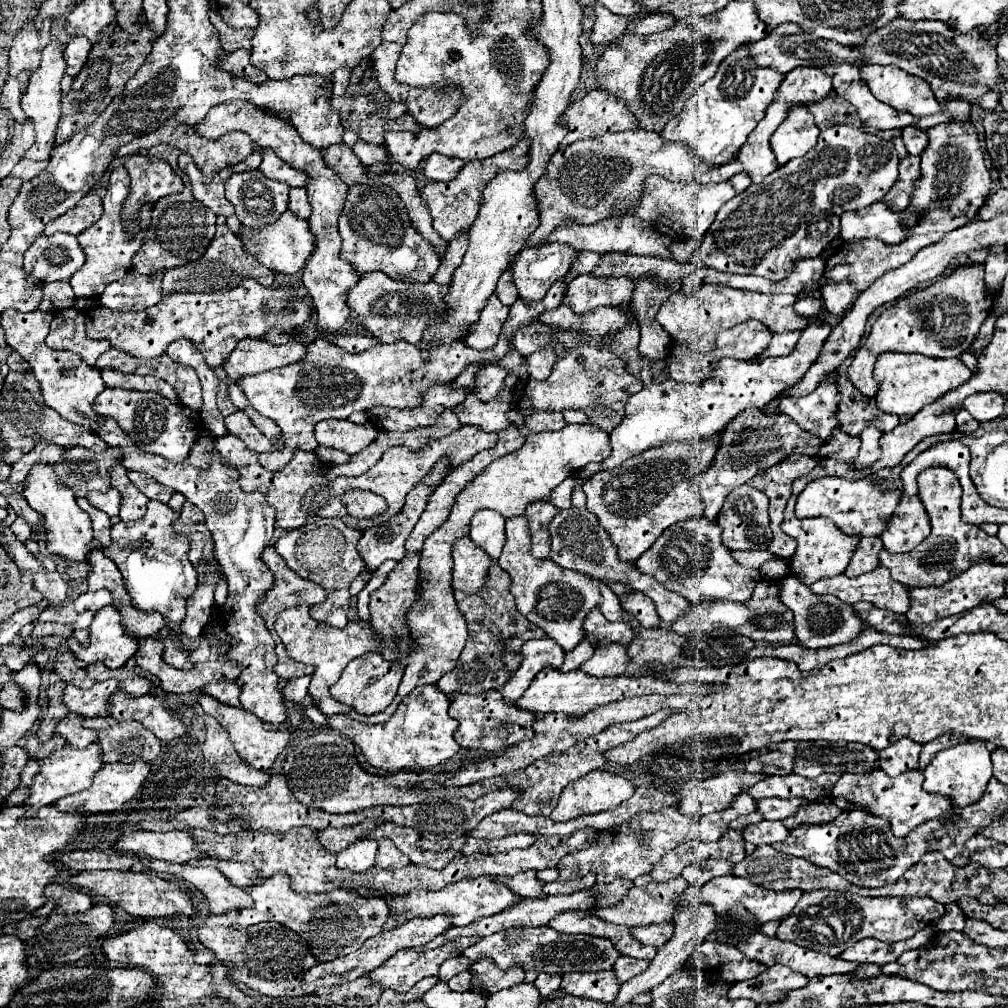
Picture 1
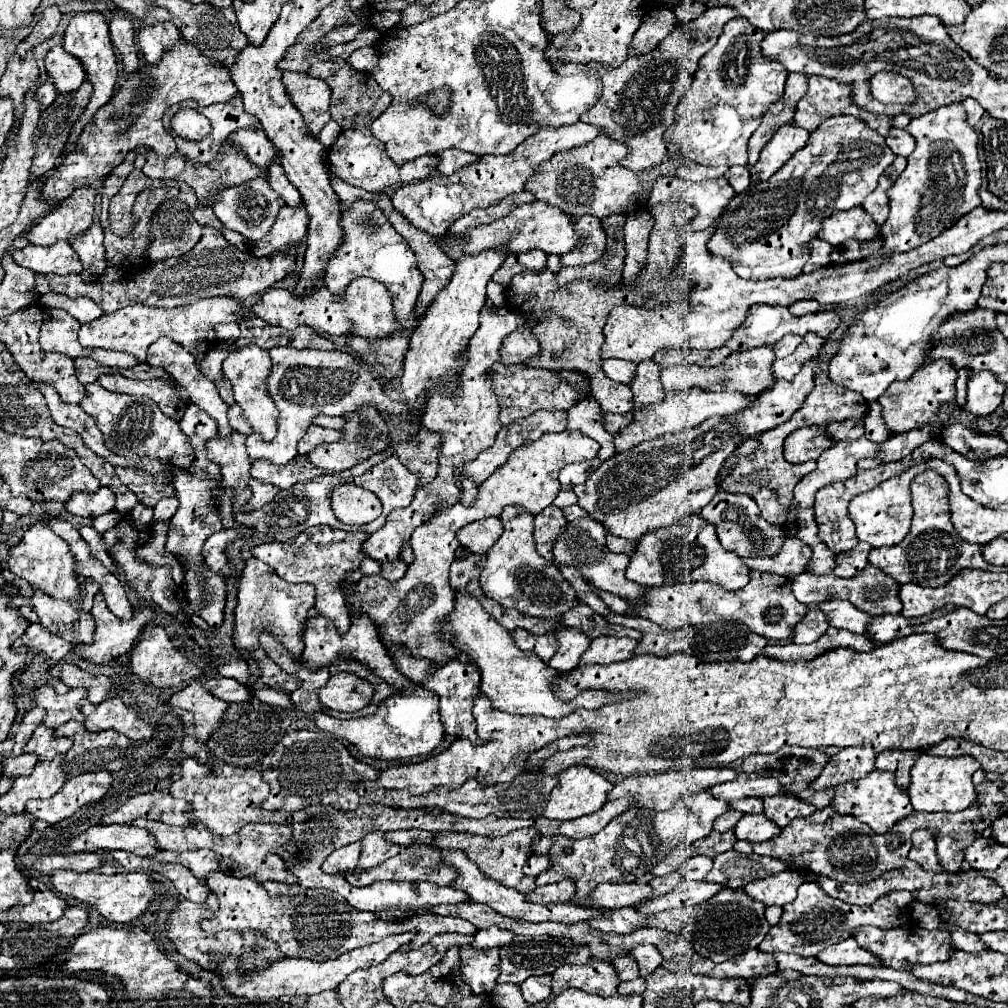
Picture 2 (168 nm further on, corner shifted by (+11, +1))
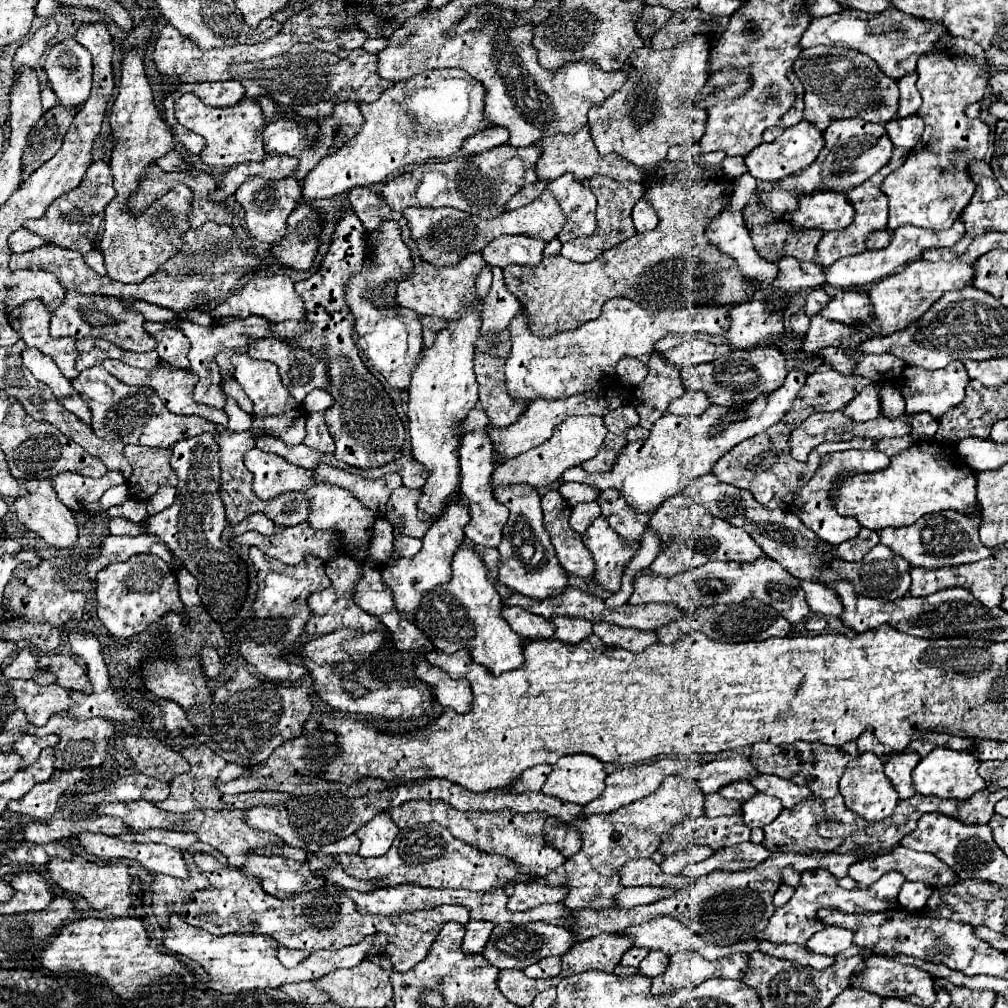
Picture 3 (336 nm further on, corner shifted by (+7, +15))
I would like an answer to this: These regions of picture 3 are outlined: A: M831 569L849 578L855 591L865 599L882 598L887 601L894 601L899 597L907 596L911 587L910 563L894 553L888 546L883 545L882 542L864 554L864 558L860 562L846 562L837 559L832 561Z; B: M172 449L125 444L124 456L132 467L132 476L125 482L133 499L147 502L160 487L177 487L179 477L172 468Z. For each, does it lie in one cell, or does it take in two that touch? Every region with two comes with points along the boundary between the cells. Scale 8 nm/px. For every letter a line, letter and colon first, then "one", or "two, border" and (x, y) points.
A: one
B: one

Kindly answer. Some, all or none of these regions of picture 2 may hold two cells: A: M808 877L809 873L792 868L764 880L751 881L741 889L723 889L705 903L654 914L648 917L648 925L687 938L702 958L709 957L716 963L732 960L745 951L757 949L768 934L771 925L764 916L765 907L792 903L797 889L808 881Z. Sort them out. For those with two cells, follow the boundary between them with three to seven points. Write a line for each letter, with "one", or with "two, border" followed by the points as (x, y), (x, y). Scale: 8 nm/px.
A: two, border (741, 887), (748, 895), (765, 906)

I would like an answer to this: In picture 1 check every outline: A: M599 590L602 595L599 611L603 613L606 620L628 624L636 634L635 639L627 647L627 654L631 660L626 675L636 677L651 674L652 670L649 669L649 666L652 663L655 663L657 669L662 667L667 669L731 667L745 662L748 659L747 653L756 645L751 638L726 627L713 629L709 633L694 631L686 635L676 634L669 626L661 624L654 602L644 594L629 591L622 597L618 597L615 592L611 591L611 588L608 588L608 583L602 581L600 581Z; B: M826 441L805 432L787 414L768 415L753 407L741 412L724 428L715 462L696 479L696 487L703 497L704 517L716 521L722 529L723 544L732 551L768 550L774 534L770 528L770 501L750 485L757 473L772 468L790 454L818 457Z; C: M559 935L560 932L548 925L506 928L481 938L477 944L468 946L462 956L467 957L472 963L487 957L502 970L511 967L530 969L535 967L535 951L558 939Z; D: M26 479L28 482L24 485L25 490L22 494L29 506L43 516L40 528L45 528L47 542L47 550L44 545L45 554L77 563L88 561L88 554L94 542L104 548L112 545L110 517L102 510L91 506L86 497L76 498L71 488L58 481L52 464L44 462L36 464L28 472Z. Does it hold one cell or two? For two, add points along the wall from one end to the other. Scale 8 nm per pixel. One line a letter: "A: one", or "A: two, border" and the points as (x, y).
A: two, border (618, 597), (620, 605), (643, 626), (656, 627), (661, 624)
B: two, border (749, 484), (739, 485), (724, 499), (716, 520)
C: one
D: two, border (76, 498), (76, 503), (87, 513), (90, 520), (94, 541)

